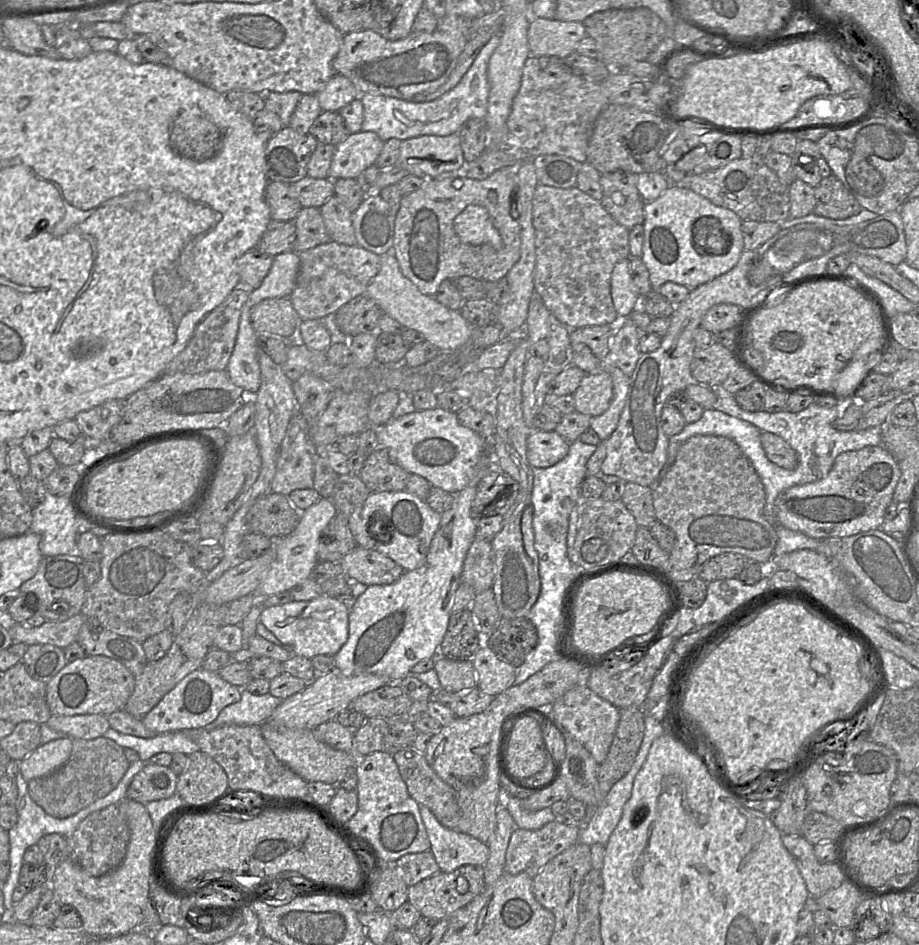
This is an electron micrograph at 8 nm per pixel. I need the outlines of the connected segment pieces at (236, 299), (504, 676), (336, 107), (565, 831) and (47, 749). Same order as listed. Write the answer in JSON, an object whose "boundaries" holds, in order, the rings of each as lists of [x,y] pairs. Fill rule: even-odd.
{"boundaries":[[[[236,285],[227,298],[198,323],[186,347],[167,365],[164,373],[196,374],[226,370],[236,343],[241,310],[249,292],[245,286]]],[[[482,644],[471,659],[476,672],[476,687],[496,696],[515,685],[516,668],[499,658],[487,645]]],[[[334,74],[316,96],[323,111],[339,112],[360,95],[345,76]]],[[[557,819],[537,830],[516,827],[506,850],[504,872],[511,875],[525,872],[534,877],[551,859],[578,842],[580,831],[580,827],[567,826]]],[[[69,737],[40,744],[20,761],[20,773],[26,782],[46,776],[62,767],[68,761],[71,751],[72,739]]]]}

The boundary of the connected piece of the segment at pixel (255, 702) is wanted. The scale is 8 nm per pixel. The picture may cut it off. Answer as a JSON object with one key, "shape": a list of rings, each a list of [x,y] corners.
{"shape":[[[242,688],[240,701],[225,707],[214,721],[203,729],[213,730],[225,725],[261,725],[281,702],[281,699],[269,693],[256,696]]]}

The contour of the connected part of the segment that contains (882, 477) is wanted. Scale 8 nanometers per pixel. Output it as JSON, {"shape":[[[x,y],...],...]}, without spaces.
{"shape":[[[882,445],[842,452],[824,478],[792,486],[778,495],[775,502],[777,521],[787,529],[815,539],[880,529],[884,510],[892,501],[900,476],[896,460]]]}

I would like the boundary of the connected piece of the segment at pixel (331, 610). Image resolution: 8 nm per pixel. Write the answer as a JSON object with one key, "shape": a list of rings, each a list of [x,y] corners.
{"shape":[[[323,594],[309,601],[295,601],[264,608],[260,622],[294,655],[312,659],[317,655],[334,656],[349,635],[349,607],[346,603]]]}

